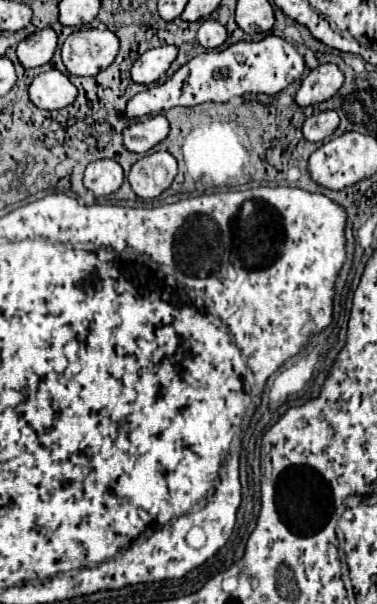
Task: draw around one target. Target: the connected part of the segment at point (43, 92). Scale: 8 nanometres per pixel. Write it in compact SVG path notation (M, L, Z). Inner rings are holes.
M51 69L47 73L39 73L31 87L29 87L31 103L39 109L57 111L67 105L71 105L77 97L77 87L69 81L67 75L63 75L57 69Z

